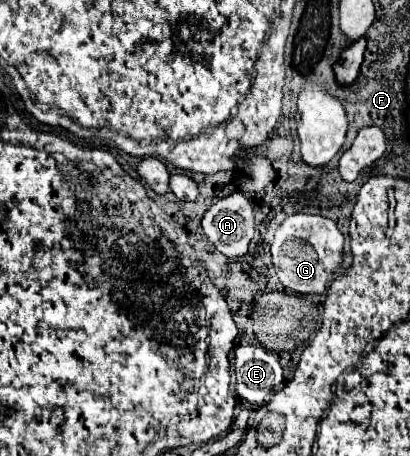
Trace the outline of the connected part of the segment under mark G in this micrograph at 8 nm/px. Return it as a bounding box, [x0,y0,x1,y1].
[272,216,342,294]

